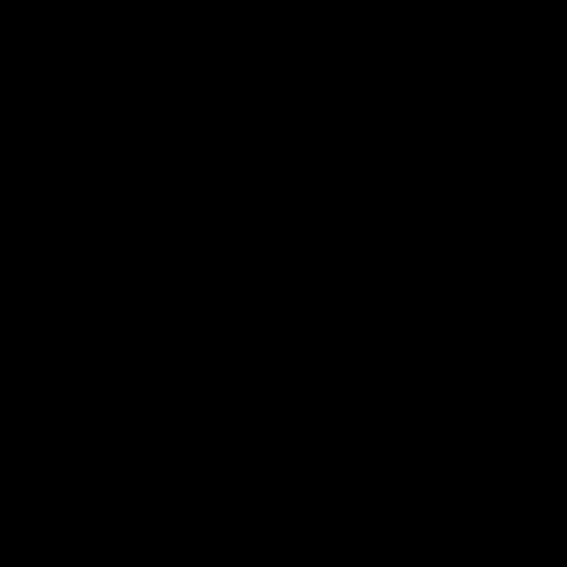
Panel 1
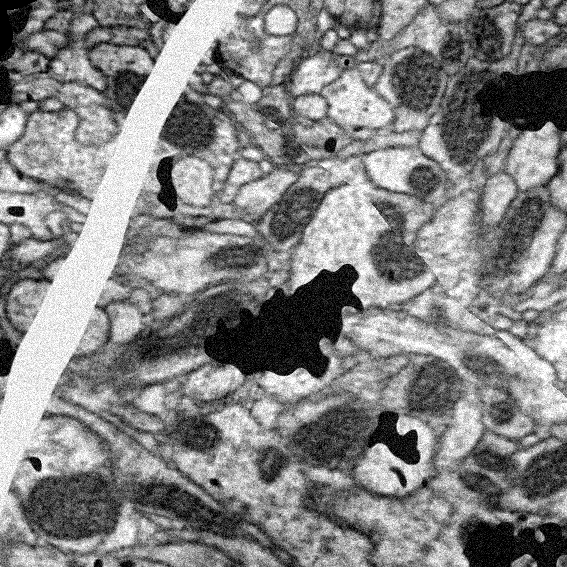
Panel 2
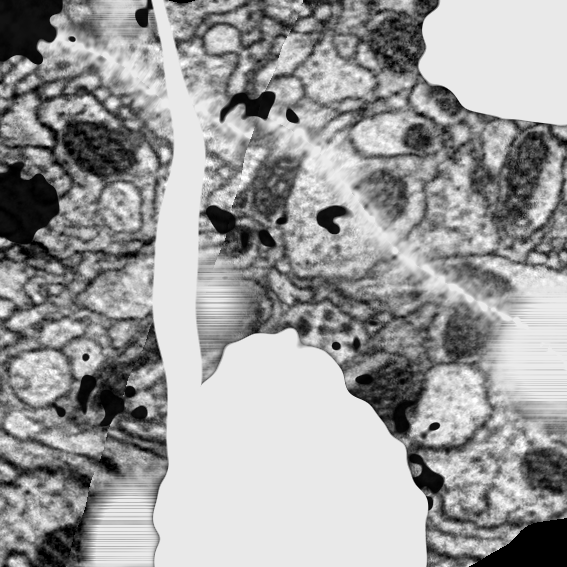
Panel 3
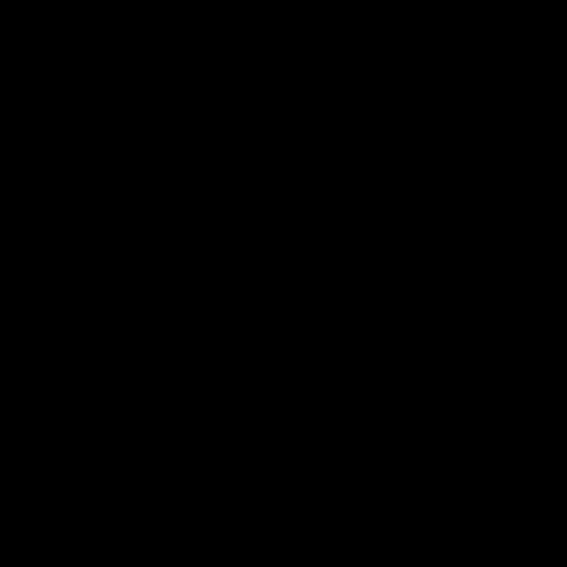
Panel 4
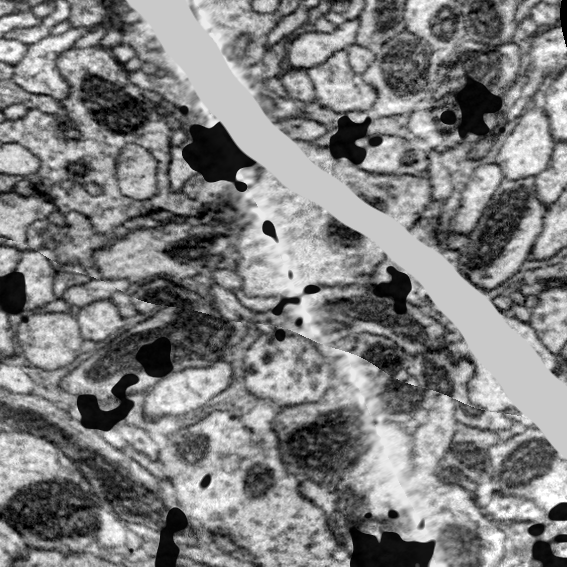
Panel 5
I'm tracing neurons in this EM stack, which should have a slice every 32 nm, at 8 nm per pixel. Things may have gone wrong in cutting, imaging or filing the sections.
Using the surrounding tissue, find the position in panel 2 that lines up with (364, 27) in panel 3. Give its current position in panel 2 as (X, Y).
(390, 59)

